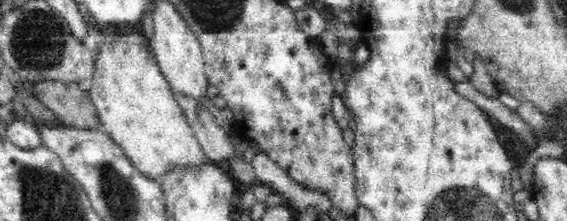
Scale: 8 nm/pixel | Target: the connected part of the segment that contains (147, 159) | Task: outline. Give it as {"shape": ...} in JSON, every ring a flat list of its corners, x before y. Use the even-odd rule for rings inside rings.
{"shape":[[101,31,102,48,95,54,95,71,87,83,97,108,102,131,119,146,129,163,147,179,163,183,173,173,201,173,213,160,205,152,192,127,168,90,157,62,147,54,143,33,116,37]]}

